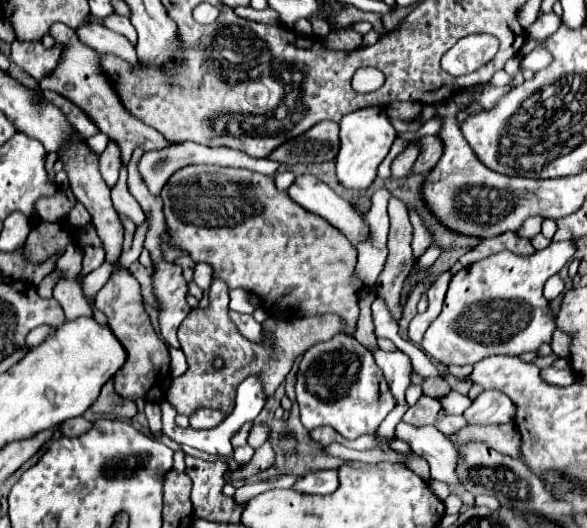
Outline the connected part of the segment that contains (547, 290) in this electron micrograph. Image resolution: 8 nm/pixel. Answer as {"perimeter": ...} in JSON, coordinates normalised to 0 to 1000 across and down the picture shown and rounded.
{"perimeter":[[[947,519],[947,523],[937,527],[937,534],[930,534],[930,542],[927,542],[927,561],[930,561],[930,568],[944,568],[957,549],[961,549],[961,534],[957,534],[954,523]]]}

